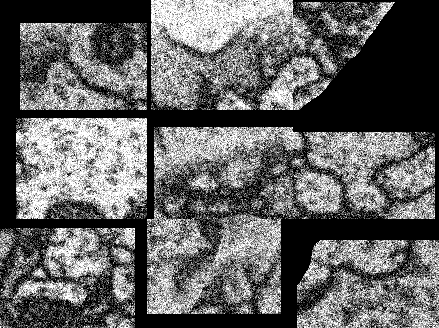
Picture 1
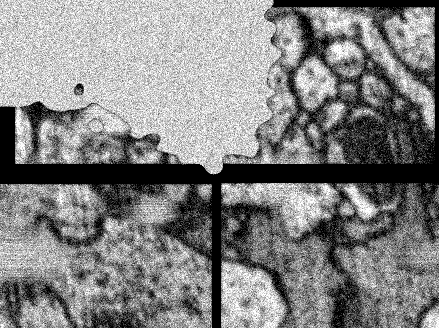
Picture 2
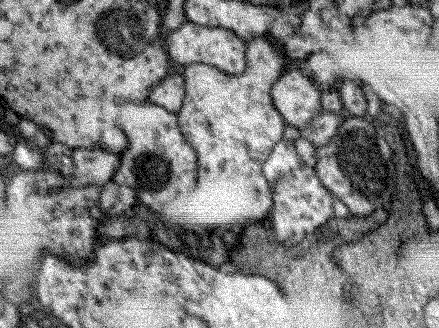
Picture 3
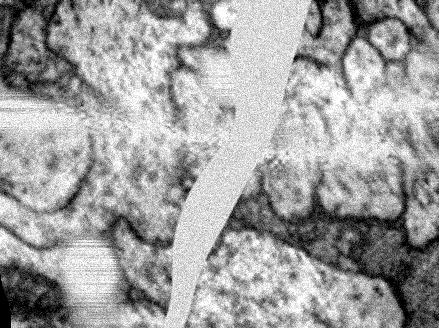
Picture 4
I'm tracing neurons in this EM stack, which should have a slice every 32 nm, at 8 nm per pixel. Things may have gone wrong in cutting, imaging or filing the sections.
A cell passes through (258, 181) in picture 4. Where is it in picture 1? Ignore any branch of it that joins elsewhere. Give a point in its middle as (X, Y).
(234, 287)

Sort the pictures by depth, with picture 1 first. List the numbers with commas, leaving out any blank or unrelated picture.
1, 3, 2, 4

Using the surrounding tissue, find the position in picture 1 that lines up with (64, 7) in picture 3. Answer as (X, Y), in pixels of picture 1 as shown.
(133, 206)

